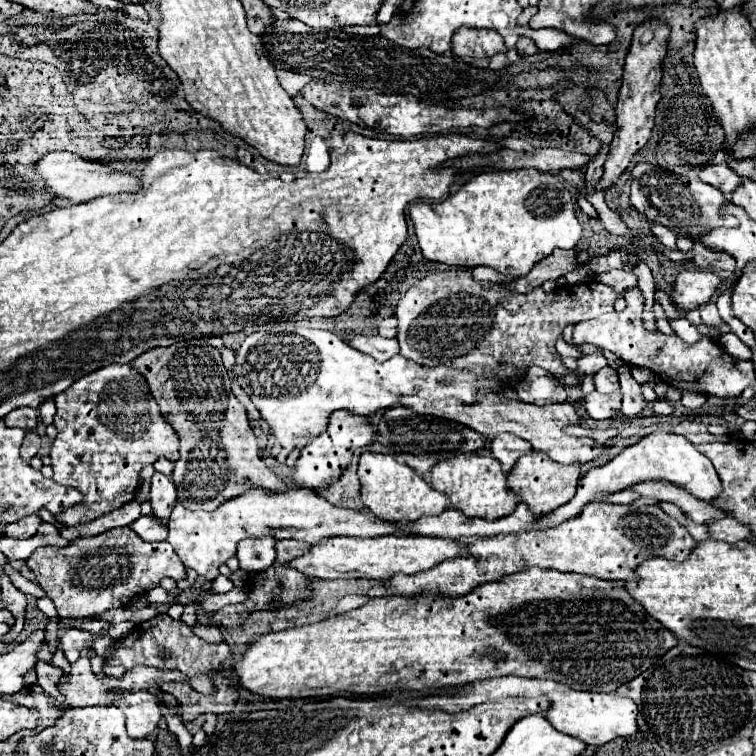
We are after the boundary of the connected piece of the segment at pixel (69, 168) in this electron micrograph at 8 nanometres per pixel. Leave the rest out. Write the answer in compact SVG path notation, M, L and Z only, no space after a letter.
M51 152L43 156L43 160L35 168L47 184L45 190L69 204L81 204L81 202L89 202L89 200L109 196L109 194L119 194L119 192L135 192L141 186L139 178L133 172L117 172L107 164L87 160L71 152Z

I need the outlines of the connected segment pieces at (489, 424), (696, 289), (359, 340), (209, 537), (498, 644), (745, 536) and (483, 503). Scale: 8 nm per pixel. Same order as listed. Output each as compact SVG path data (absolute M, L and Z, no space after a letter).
M487 394L475 406L463 406L455 398L423 400L423 398L417 398L417 396L403 396L401 404L405 408L411 408L411 410L421 412L421 414L433 414L433 416L447 418L451 422L465 424L467 428L483 434L485 438L495 438L501 432L511 432L511 434L527 440L527 442L531 442L533 450L545 452L551 460L561 462L561 464L591 462L591 460L599 458L601 450L605 448L605 444L599 444L589 436L571 436L563 430L569 424L581 424L581 418L579 418L579 414L575 412L575 408L571 404L535 406L535 404L523 404L523 402L517 402L517 400L503 400L503 398L497 398L495 394Z
M683 270L673 282L671 302L681 310L689 312L709 302L721 280L707 270Z
M351 336L349 346L359 352L373 356L377 362L385 362L399 352L397 338L383 338L383 336Z
M255 488L233 500L227 500L213 512L189 510L181 502L173 508L173 514L167 522L169 536L167 542L173 546L177 556L187 568L193 568L197 574L207 580L215 580L219 576L219 566L235 556L237 544L243 538L265 538L271 534L275 540L295 538L307 544L321 542L323 538L333 536L381 536L381 534L399 534L407 536L397 524L387 524L369 512L339 508L329 504L325 498L315 494L313 490L295 490L283 494L269 494L267 490Z
M527 568L507 578L485 582L463 598L439 598L439 594L419 594L419 598L385 596L317 624L263 634L247 646L235 672L243 688L269 698L327 698L335 692L373 696L391 690L455 686L509 674L551 678L573 690L615 692L621 684L651 668L677 642L675 634L631 598L625 582Z
M723 518L717 522L707 524L709 532L715 540L723 540L723 542L739 542L739 540L747 540L751 542L755 538L755 534L751 532L751 528L743 526L741 522L735 522L735 518Z
M459 454L459 458L449 458L447 462L439 462L439 466L431 468L431 486L447 494L455 510L463 510L463 514L475 516L475 518L503 518L503 514L511 514L511 510L515 510L515 506L519 504L519 498L515 498L515 494L507 488L507 478L499 466L499 460L491 456Z

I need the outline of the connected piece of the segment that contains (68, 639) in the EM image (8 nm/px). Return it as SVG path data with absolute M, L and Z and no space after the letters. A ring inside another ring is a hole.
M75 628L67 630L67 634L60 640L61 646L63 646L63 652L65 652L65 658L73 664L79 658L81 650L83 648L89 648L93 644L93 640L95 640L95 636L89 634L89 632L85 634L85 632L79 632Z

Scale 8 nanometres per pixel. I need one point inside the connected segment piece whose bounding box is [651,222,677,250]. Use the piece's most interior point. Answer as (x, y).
(666, 237)

